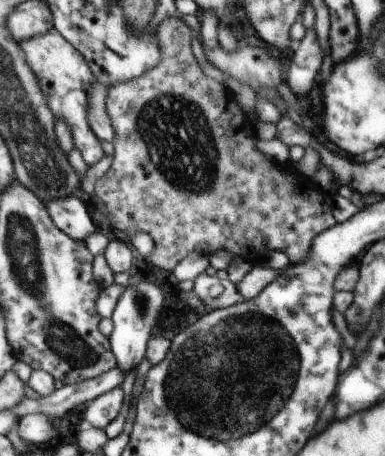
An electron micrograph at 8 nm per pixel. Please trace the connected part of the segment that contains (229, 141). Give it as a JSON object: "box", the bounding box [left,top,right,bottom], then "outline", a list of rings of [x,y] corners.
{"box":[95,17,336,271],"outline":[[[172,17],[164,18],[157,25],[156,37],[158,37],[160,53],[162,53],[160,63],[154,69],[146,71],[142,77],[108,87],[106,109],[110,121],[112,121],[112,127],[114,127],[114,141],[111,141],[114,145],[114,159],[106,173],[97,179],[95,193],[106,205],[106,213],[108,213],[108,219],[110,219],[115,232],[124,232],[128,236],[134,235],[138,231],[148,233],[156,246],[152,263],[159,269],[166,271],[173,271],[190,251],[201,251],[202,254],[210,256],[217,250],[224,250],[229,252],[232,258],[240,257],[242,249],[244,251],[262,251],[262,253],[278,251],[285,254],[291,263],[306,261],[308,251],[311,250],[316,235],[322,234],[323,231],[330,229],[336,223],[334,217],[332,217],[330,195],[324,193],[324,191],[314,191],[314,189],[318,189],[318,185],[297,169],[296,162],[280,162],[280,159],[274,159],[272,155],[268,155],[268,151],[264,151],[264,147],[260,147],[262,140],[256,139],[255,128],[249,124],[247,115],[235,100],[230,89],[220,81],[204,75],[200,65],[196,63],[194,53],[192,53],[192,31],[184,20],[178,21],[178,18]]]}

